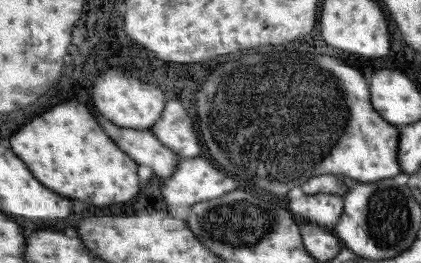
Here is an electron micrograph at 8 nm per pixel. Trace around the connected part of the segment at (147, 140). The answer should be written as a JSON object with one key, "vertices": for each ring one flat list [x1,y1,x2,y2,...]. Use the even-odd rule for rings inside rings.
{"vertices":[[118,129,114,143,138,165,146,165,158,177,168,177,176,165,176,155,164,147,150,131]]}

